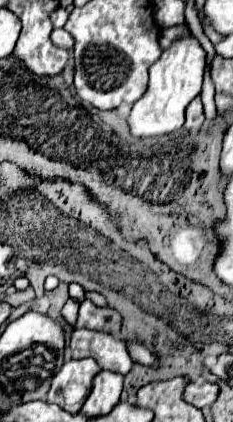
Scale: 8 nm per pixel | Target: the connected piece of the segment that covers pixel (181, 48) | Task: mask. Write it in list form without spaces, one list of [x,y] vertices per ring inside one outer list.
[[[191,32],[183,34],[149,68],[149,88],[145,96],[133,104],[133,110],[129,114],[131,134],[139,138],[149,138],[179,130],[185,122],[187,104],[201,92],[203,70],[205,70],[205,50]]]

